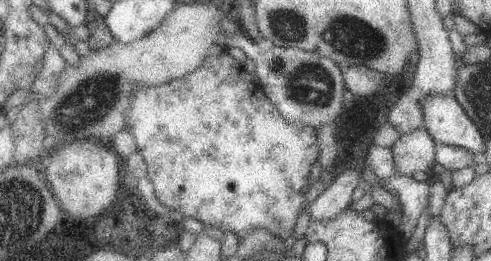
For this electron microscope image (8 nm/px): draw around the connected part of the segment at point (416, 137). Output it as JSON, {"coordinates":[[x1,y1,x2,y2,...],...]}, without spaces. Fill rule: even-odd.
{"coordinates":[[424,126,400,135,390,150,395,161,395,174,409,176,418,170,430,172,435,162,435,142]]}

